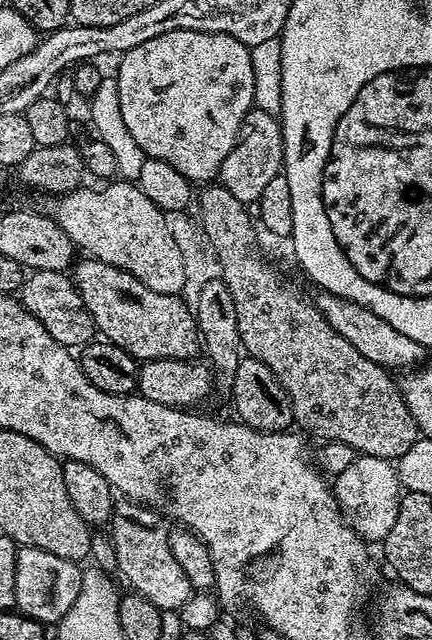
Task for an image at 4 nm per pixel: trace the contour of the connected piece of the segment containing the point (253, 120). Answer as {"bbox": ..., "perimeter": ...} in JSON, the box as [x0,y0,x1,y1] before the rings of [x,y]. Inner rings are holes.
{"bbox":[219,107,285,205],"perimeter":[[[254,107],[247,113],[245,126],[235,149],[227,153],[227,161],[223,161],[219,182],[227,189],[227,193],[239,197],[246,205],[256,204],[263,189],[275,176],[282,174],[285,166],[285,150],[283,149],[283,133],[281,120],[271,113],[263,113],[263,109]]]}

